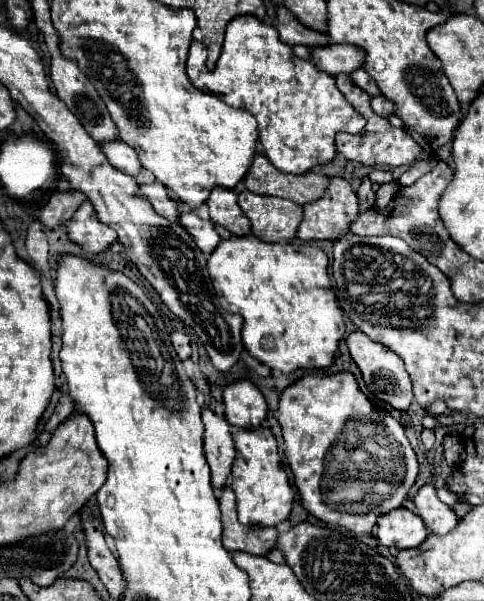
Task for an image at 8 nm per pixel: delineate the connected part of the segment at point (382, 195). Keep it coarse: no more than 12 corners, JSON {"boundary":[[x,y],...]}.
{"boundary":[[397,181],[377,187],[373,211],[383,209],[395,195]]}

